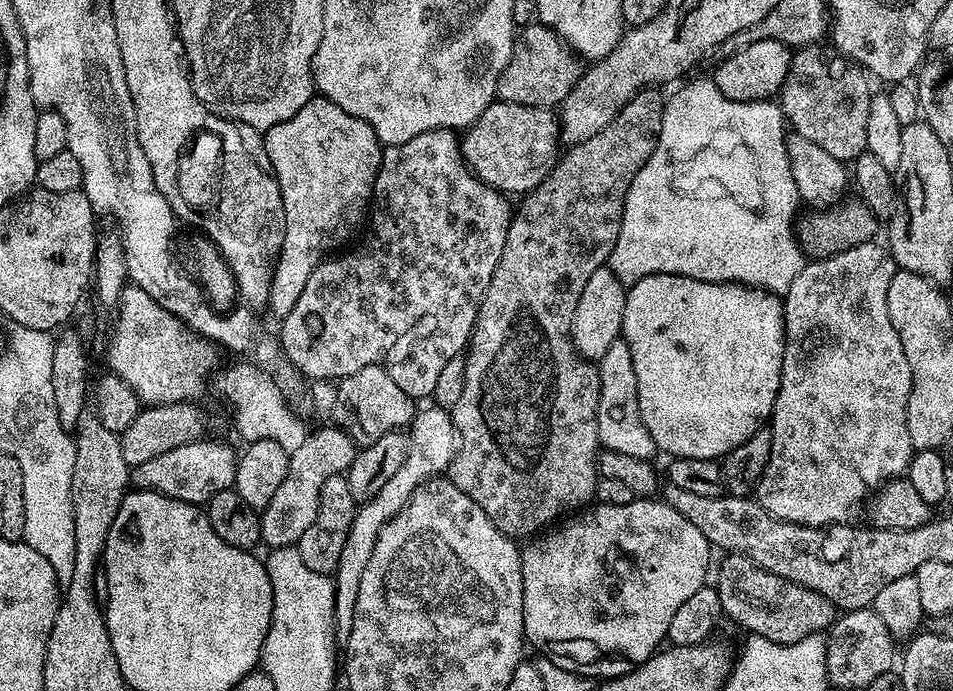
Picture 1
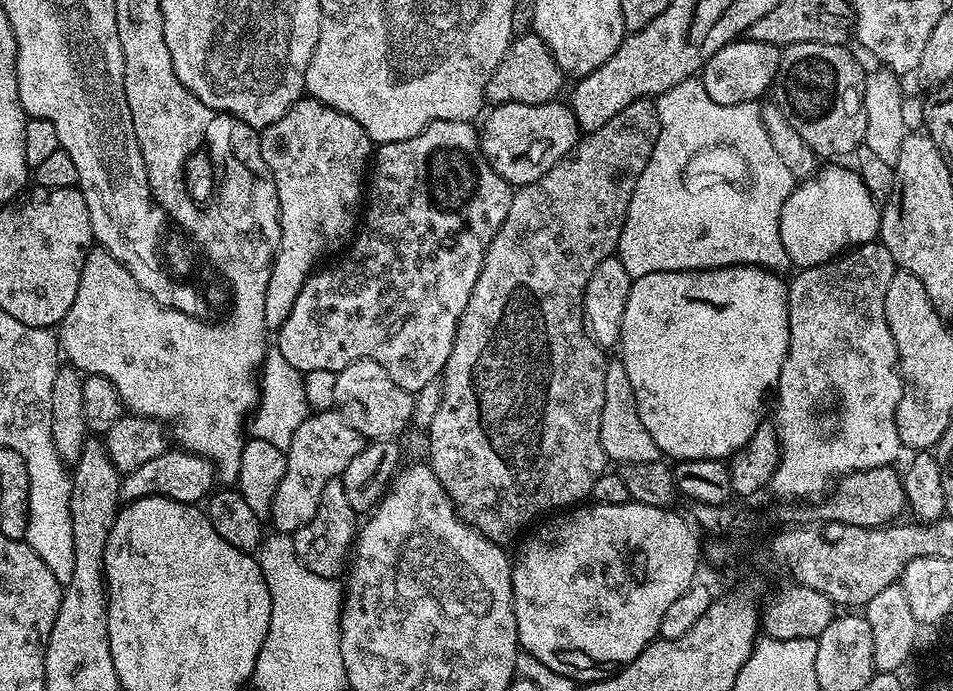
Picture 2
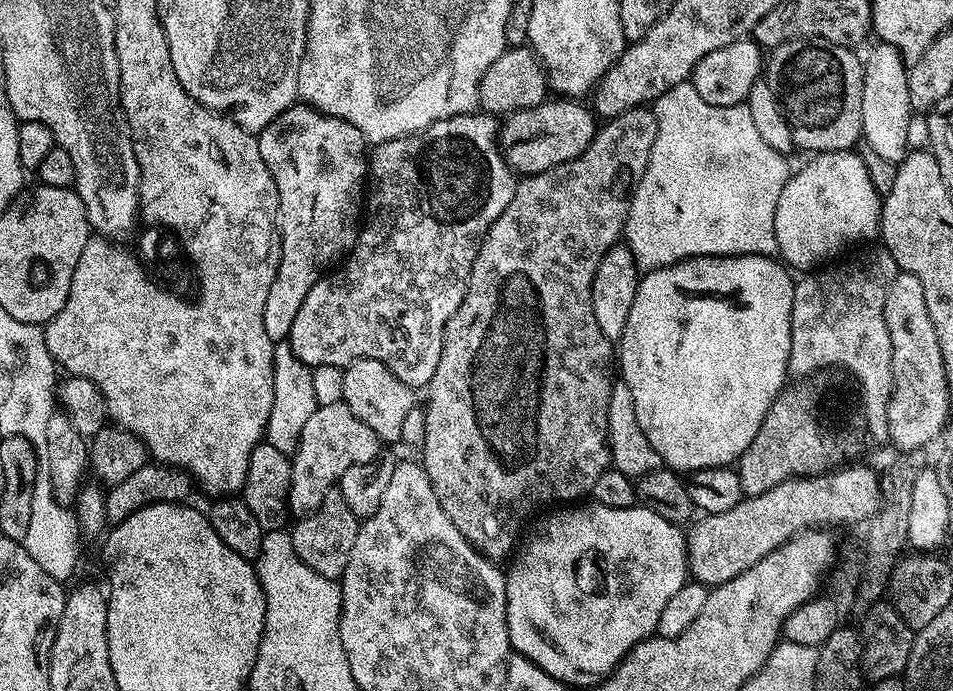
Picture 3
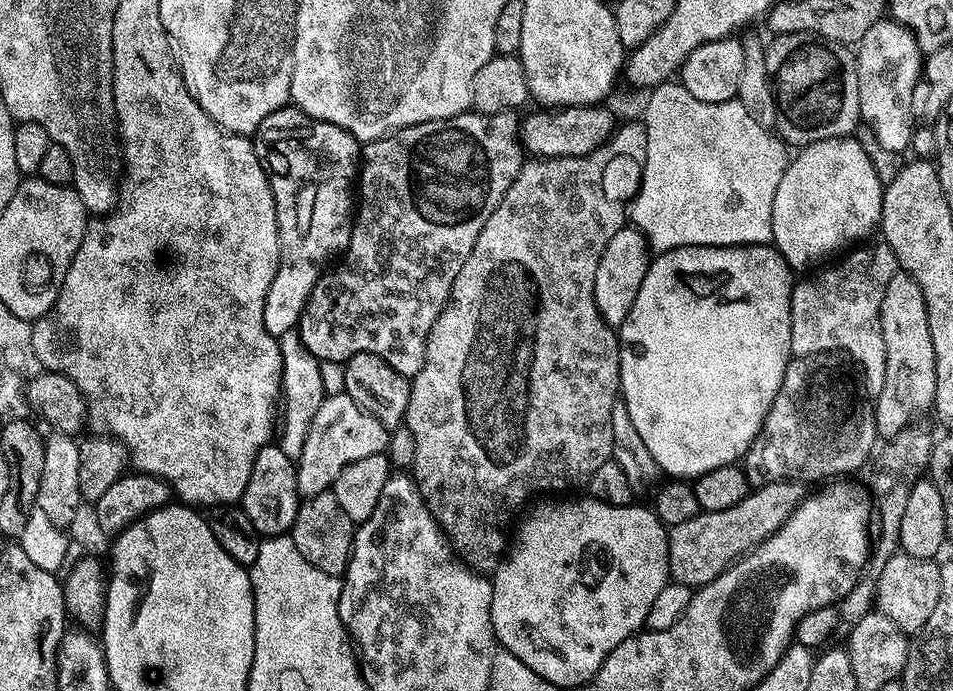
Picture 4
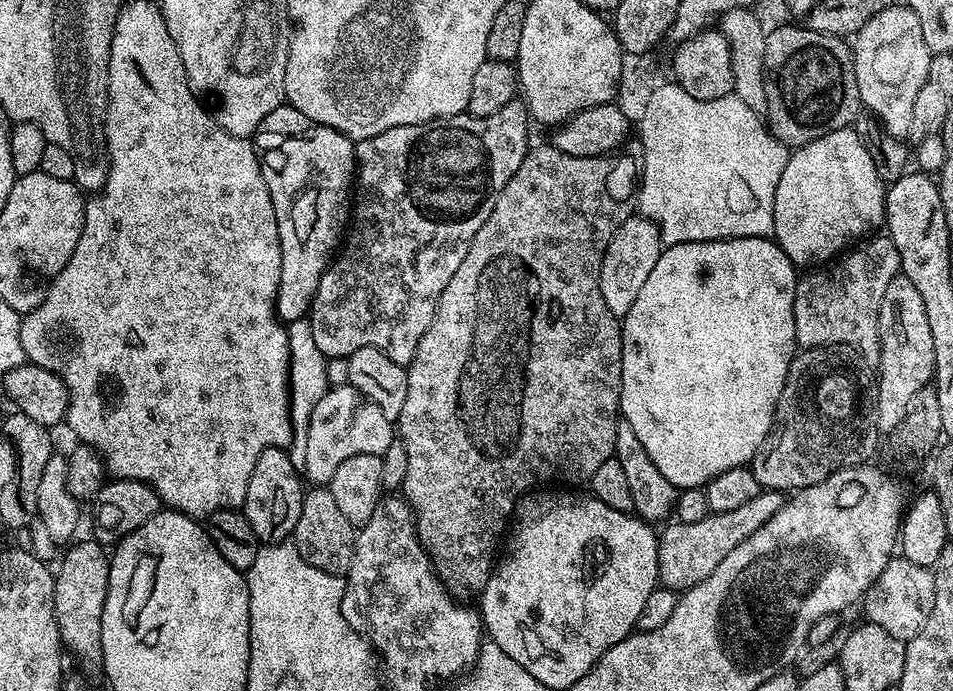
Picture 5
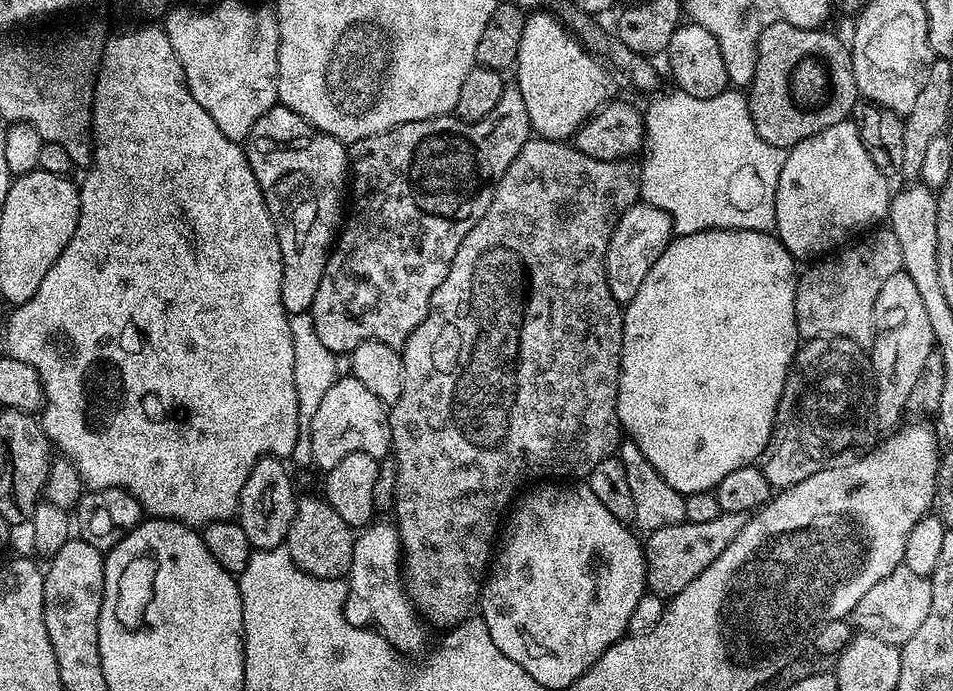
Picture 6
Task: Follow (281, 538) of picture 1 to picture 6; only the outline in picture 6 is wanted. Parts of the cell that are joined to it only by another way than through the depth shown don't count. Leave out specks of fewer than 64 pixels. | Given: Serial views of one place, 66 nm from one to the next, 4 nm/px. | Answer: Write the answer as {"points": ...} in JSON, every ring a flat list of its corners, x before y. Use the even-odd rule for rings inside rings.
{"points":[[351,374,341,375,326,390,322,403,312,419,312,464,327,470,338,466,346,454,370,454,383,458,392,451,392,431,388,421,389,409,358,378]]}

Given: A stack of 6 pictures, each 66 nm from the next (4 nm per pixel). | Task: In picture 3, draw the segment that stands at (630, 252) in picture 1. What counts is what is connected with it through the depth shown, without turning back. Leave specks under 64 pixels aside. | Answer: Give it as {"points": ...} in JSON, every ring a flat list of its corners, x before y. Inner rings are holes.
{"points":[[685,82,674,86,670,90,666,90,666,94,662,94,654,101,654,111,656,113,656,121,658,122,658,134,654,138,654,146,648,151,648,165,646,170,637,179,632,195,628,202,628,219,624,221,624,231,622,240,626,247,632,251,632,257,636,260,636,267,640,270,651,270,654,268,665,268,671,264,677,264,679,260,686,260,689,256,770,256,777,255,776,235,774,234,774,210,778,206,778,194,782,194,782,190,786,186,790,175,790,167,786,161,785,153,774,150,770,146,766,146,766,142,762,142,762,137,758,135,758,129,754,127,754,121,750,118,750,110,744,104,735,104,734,106,710,106,710,102,706,102,702,98,698,98,698,90,694,90,694,86,690,82],[688,138,690,142,690,150,688,150,688,164,682,166,684,170,680,170,678,162,672,164,672,172,664,172,664,166,656,166,656,156,666,156,670,150,670,146,666,144,668,140,674,140,676,146,672,146,674,152,680,152,680,140],[718,162,723,162,724,168,716,168],[680,174,680,176,678,176],[676,178,680,178,680,186,676,186],[712,179,717,180,717,184,712,188]]}

